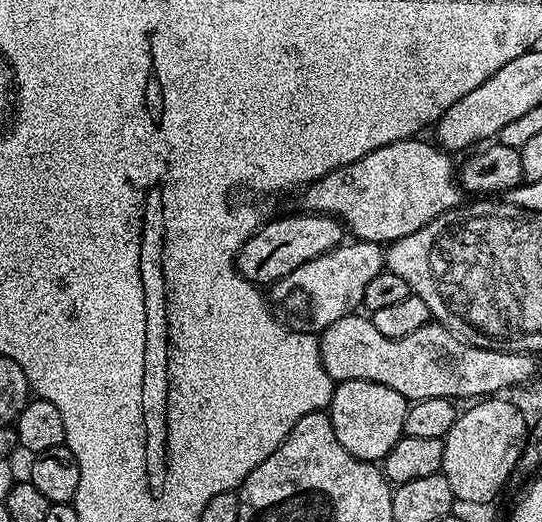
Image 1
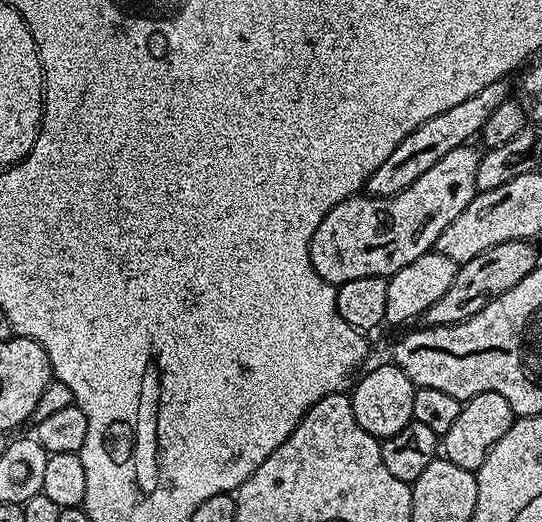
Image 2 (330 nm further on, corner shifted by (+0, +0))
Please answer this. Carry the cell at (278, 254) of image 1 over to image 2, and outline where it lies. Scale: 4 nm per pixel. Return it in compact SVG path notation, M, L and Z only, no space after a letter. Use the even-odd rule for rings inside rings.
M471 143L458 146L458 150L450 150L446 158L441 158L435 166L430 166L418 182L406 186L393 196L370 196L367 194L357 194L348 200L343 200L326 218L322 218L322 226L314 230L314 238L310 246L310 258L314 270L318 270L326 283L339 286L346 282L354 282L354 278L370 278L371 276L390 277L402 266L410 266L414 258L422 258L422 254L433 251L438 242L438 234L470 206L470 202L476 197L476 183L478 182L478 162L482 155L479 147Z

